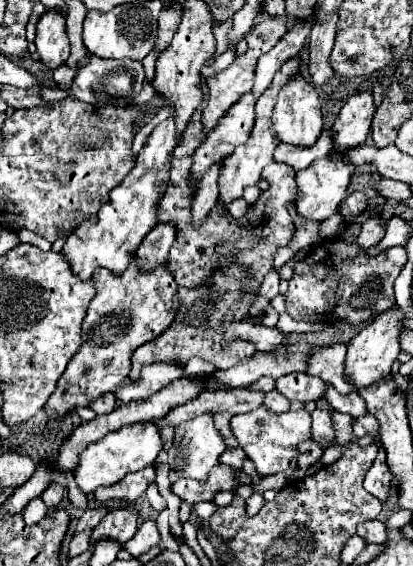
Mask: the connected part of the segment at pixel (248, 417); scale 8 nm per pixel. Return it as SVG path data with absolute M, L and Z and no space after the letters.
M259 406L247 414L237 414L231 418L231 430L239 440L239 446L245 450L247 458L253 460L259 474L277 474L287 472L289 460L295 458L295 446L309 438L311 434L311 414L305 410L275 414L267 406Z

